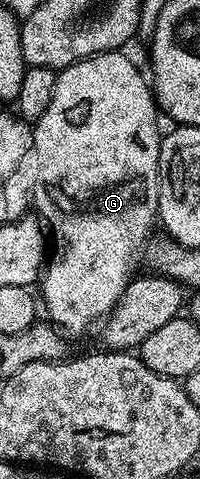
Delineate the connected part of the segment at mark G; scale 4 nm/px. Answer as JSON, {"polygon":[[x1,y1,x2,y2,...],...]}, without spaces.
{"polygon":[[122,50,103,51,99,55,90,55,88,59,82,59,73,65,62,68,57,74,57,85,53,89,53,101,49,101,49,109,45,109,43,116,33,125,38,162,37,173,39,174,34,192,33,207,45,220,46,226,49,228,50,238,53,240,53,250,46,260,41,276,41,288,43,287,41,303,42,306,43,303,47,306,48,316,46,315,46,318,67,337,83,335,95,322,98,324,110,316,112,309,123,298,131,280,136,278,137,272,140,270,140,268,138,269,139,259,141,263,141,256,152,238,151,230,157,227,159,213,159,145,161,142,159,119,161,120,161,112,156,104,153,87,148,76,144,72,142,75,139,72,138,65,129,56,123,54]]}

